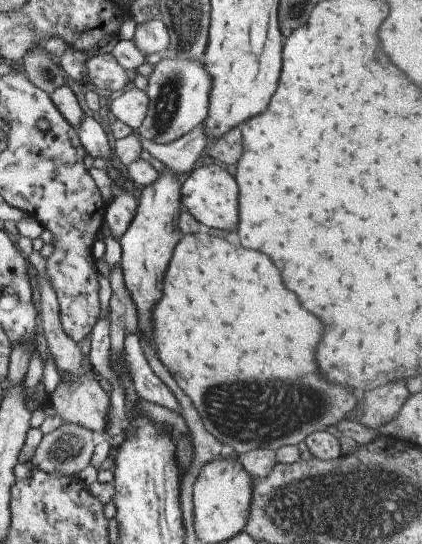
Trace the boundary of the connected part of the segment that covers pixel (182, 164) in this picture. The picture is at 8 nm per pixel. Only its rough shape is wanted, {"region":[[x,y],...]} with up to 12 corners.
{"region":[[203,123],[167,144],[141,146],[174,175],[204,155]]}

